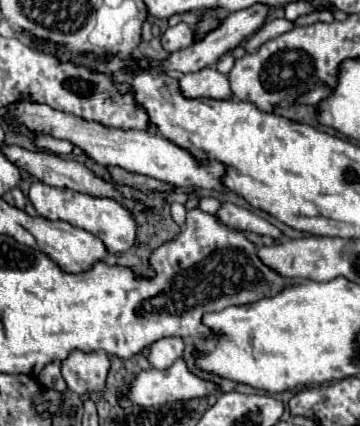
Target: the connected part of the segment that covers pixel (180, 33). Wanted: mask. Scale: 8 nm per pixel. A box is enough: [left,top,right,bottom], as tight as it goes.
[161,22,195,52]

